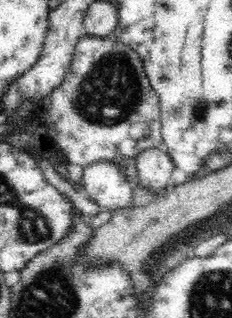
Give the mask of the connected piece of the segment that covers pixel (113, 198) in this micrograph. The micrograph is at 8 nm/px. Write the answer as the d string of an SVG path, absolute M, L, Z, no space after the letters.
M95 160L91 165L83 167L82 185L85 195L99 208L111 210L112 215L134 207L130 184L121 174L118 165L109 160Z

